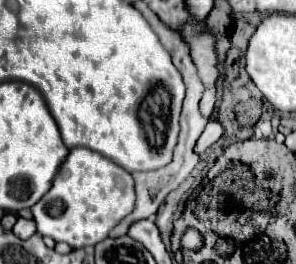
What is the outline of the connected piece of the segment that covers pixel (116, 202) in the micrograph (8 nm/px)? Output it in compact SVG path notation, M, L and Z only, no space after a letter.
M73 148L57 172L51 190L31 208L31 212L41 236L51 236L55 242L83 248L105 240L111 228L133 210L133 204L135 188L127 170L103 158L99 152Z

